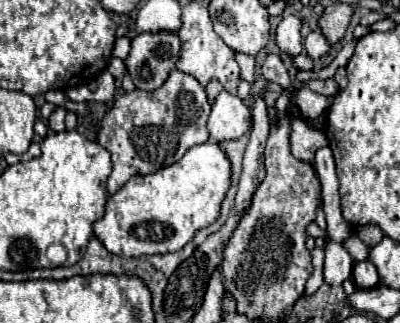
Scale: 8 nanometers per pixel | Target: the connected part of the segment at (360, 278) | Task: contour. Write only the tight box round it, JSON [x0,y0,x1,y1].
[354,261,380,289]

